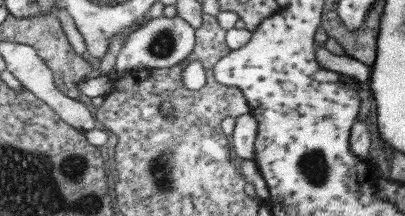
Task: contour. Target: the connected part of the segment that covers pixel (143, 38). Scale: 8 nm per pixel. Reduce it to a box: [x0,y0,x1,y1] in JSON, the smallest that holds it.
[116,16,196,74]

